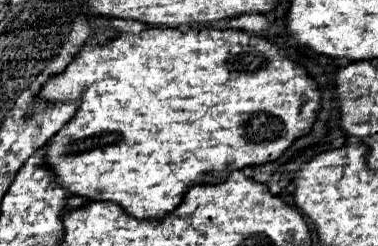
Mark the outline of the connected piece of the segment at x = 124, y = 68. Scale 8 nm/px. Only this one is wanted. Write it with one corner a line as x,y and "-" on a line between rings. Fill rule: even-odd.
146,28
140,34
120,32
116,38
104,42
104,44
86,44
82,50
74,56
74,60
66,66
64,72
48,78
48,82
40,88
36,94
38,104
52,104
52,102
76,102
78,110
72,116
72,120
58,130
52,140
44,146
46,150
46,168
56,176
58,184
76,196
88,198
88,200
108,200
118,204
126,214
148,220
148,218
162,218
170,210
178,206
184,192
192,184
214,184
222,182
222,178
232,172
240,170
244,166
256,166
264,162
272,162
280,158
280,154
302,134
310,132
316,110
320,108
320,94
316,94
316,84
306,74
306,70
298,64
294,64
284,52
280,52
276,46
266,42
260,36
252,36
240,30
220,30
220,28
190,28
188,32
176,30
176,28

